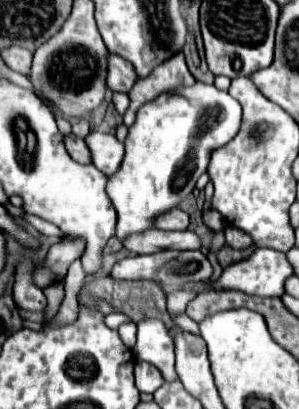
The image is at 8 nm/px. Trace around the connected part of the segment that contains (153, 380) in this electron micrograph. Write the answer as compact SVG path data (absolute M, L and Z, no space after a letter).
M137 361L135 383L141 389L141 393L153 393L163 383L163 375L155 365L145 363L145 361Z

